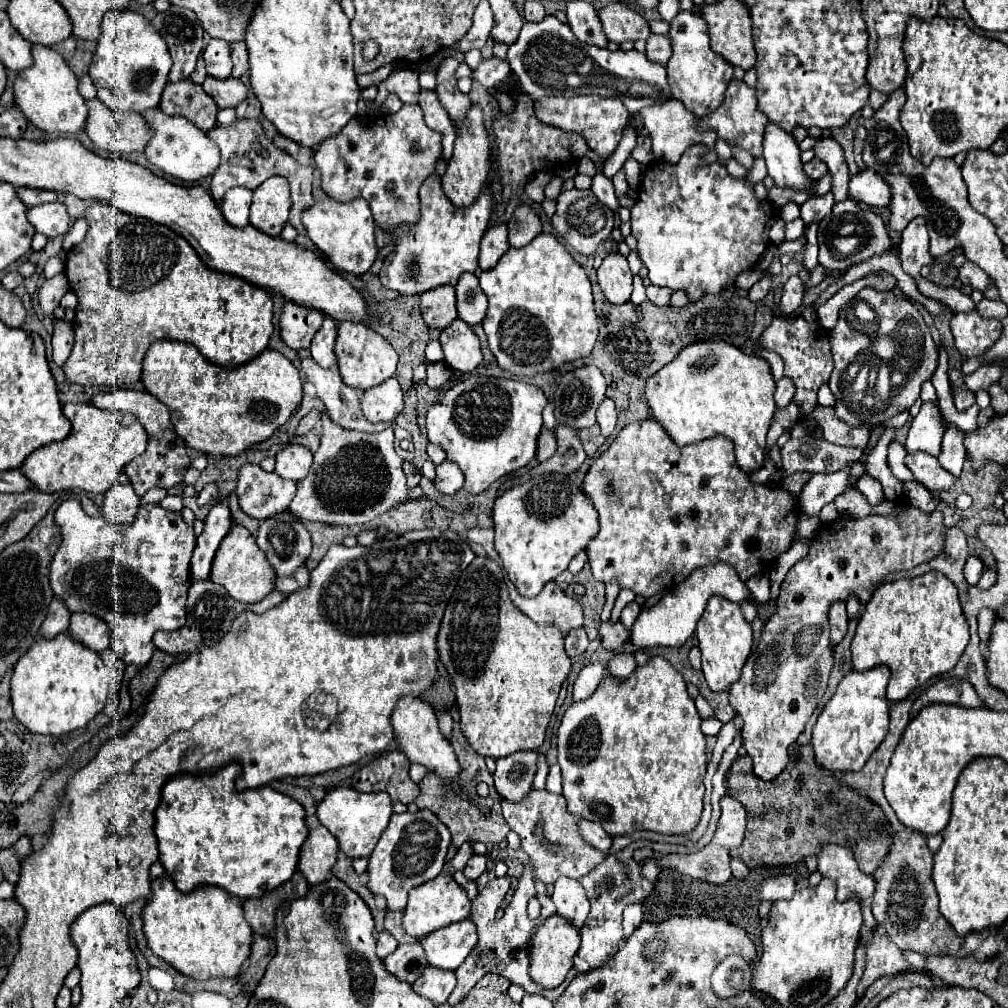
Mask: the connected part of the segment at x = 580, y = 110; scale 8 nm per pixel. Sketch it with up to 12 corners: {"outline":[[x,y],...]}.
{"outline":[[539,98],[541,122],[609,158],[631,114],[617,98]]}

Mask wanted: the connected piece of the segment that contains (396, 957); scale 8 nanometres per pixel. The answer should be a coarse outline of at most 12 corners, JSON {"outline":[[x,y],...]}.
{"outline":[[421,942],[383,958],[387,972],[413,984],[429,966]]}

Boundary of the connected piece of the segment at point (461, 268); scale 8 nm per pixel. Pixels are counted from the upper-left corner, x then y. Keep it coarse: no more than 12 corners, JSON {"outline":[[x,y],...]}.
{"outline":[[431,174],[381,282],[399,294],[477,270],[493,198],[457,208]]}

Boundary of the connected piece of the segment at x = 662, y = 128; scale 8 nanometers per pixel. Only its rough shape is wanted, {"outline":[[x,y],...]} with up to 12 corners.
{"outline":[[677,99],[641,109],[657,160],[677,162],[691,144],[715,146]]}

